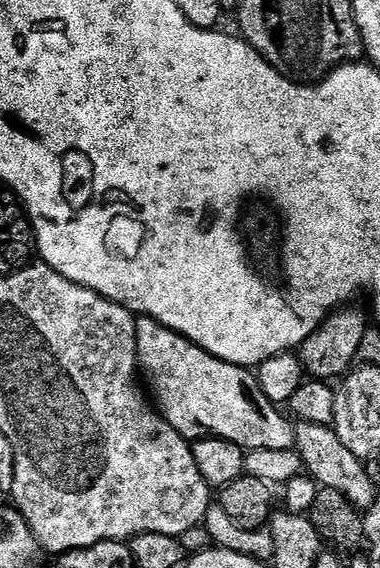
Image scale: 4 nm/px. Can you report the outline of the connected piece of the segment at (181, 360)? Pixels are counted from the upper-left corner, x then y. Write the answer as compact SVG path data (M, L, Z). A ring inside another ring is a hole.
M149 316L139 317L136 322L136 362L139 375L160 415L166 422L170 422L170 426L174 426L174 430L178 430L178 434L182 434L185 440L195 442L204 433L226 438L245 450L295 449L296 429L293 421L287 415L284 417L280 413L283 411L277 405L271 404L266 394L262 394L260 384L249 369L220 360Z

